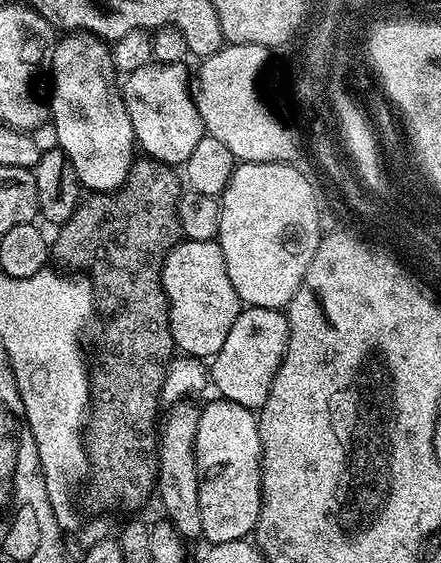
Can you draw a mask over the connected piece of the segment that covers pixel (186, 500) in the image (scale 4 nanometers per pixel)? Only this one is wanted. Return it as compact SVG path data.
M179 402L169 409L166 425L161 425L160 437L156 444L158 456L158 474L156 477L156 500L162 503L165 519L183 541L199 539L202 536L200 526L200 498L198 497L198 471L196 470L196 430L200 426L199 405L194 402Z

